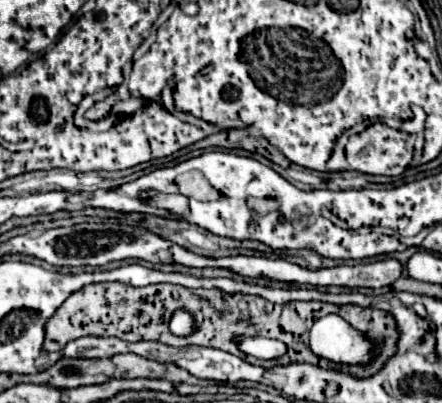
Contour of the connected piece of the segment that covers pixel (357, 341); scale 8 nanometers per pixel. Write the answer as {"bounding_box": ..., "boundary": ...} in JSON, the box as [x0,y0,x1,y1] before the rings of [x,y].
{"bounding_box":[309,314,375,366],"boundary":[[[337,314],[319,318],[311,328],[309,340],[313,354],[333,364],[365,366],[375,356],[375,344]]]}

